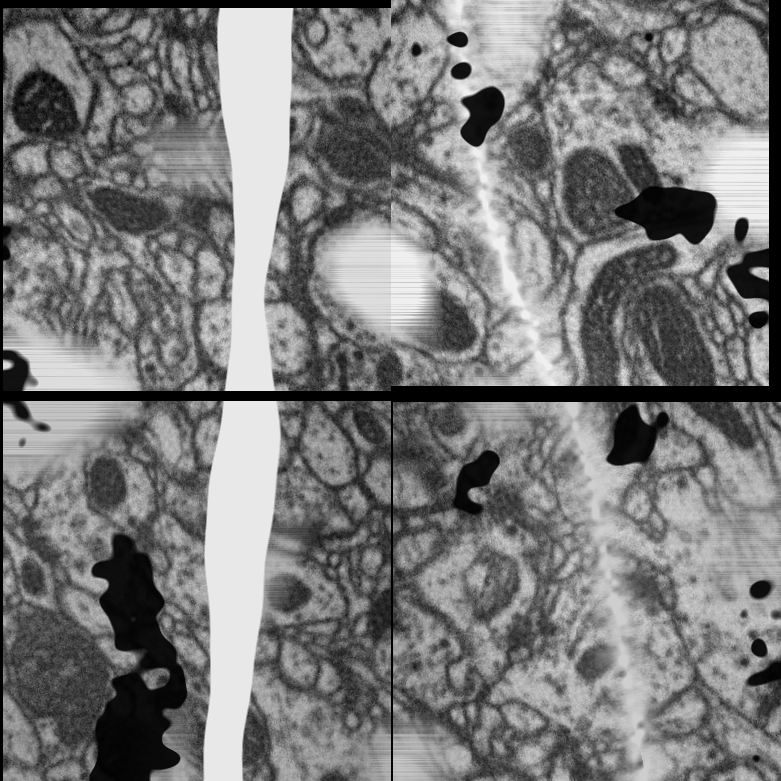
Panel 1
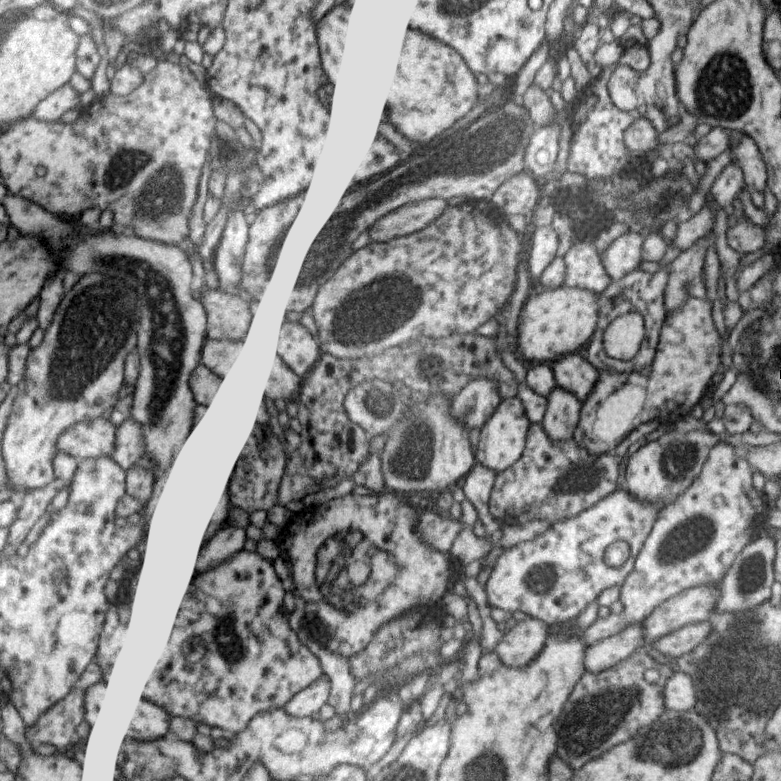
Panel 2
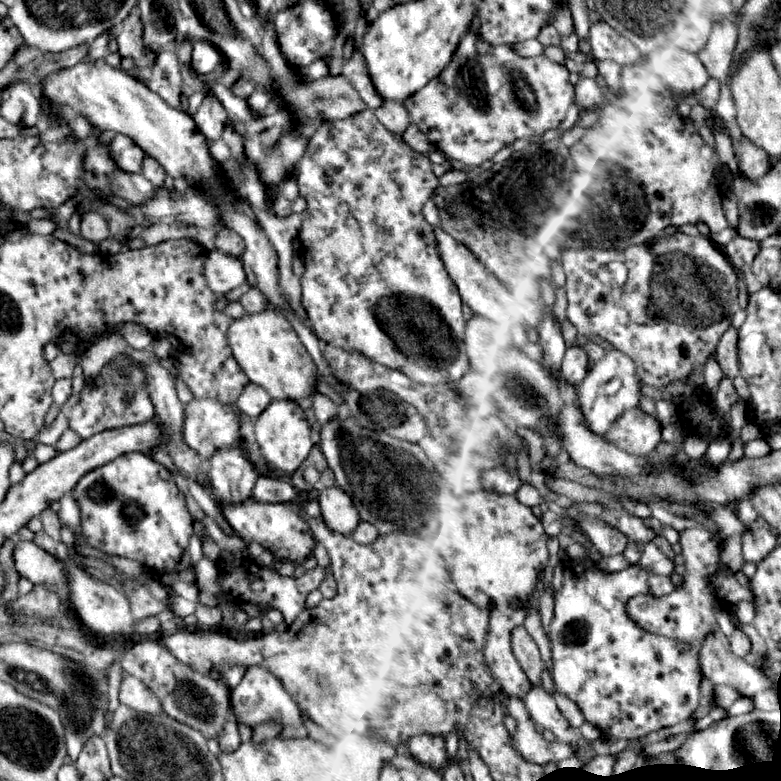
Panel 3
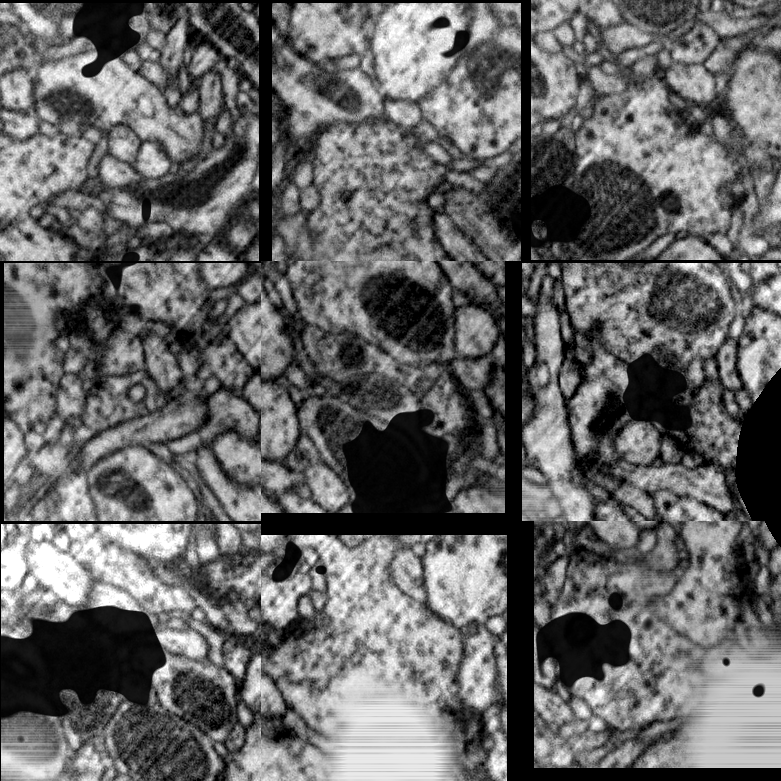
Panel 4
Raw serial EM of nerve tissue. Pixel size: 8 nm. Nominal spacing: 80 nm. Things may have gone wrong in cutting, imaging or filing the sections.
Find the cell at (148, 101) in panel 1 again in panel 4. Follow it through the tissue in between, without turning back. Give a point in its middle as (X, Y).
(123, 143)

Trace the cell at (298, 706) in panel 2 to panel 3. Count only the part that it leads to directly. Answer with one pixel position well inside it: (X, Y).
(540, 706)

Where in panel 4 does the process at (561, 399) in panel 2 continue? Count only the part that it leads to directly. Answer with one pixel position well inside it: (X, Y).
(242, 460)

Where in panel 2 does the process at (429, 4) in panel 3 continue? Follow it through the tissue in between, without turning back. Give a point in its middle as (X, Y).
(427, 87)

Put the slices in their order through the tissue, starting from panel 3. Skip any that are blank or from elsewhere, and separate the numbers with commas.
3, 4, 1, 2

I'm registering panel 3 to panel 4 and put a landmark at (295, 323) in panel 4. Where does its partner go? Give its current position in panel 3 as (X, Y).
(308, 338)

